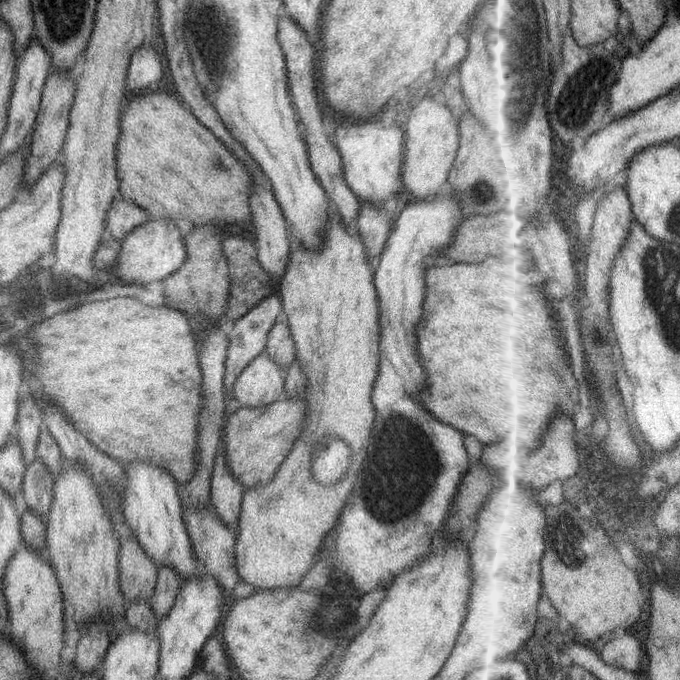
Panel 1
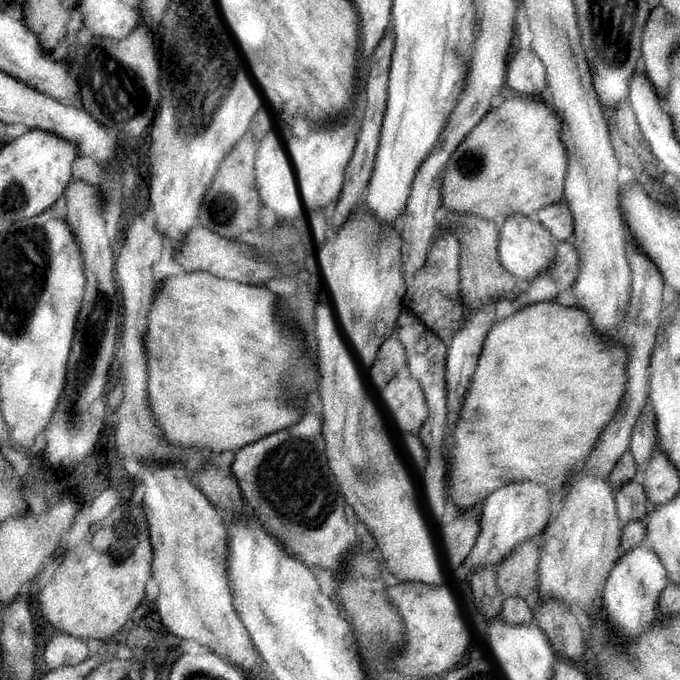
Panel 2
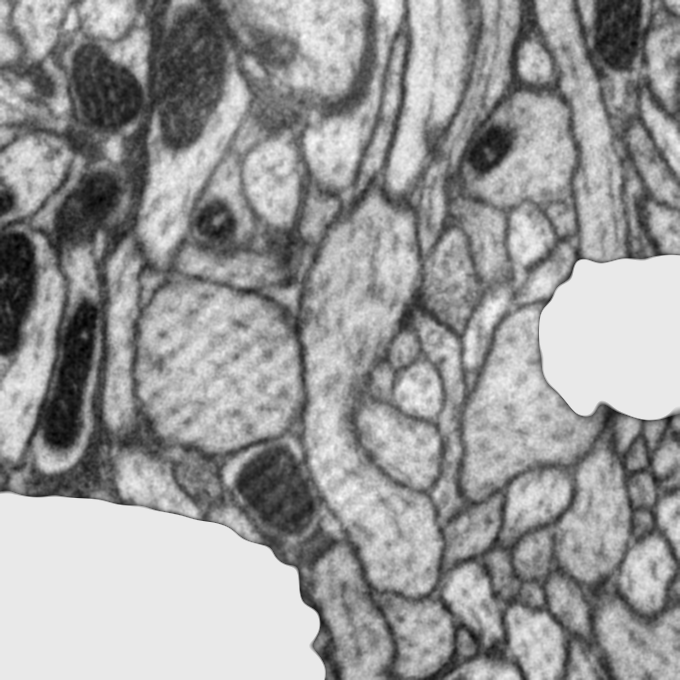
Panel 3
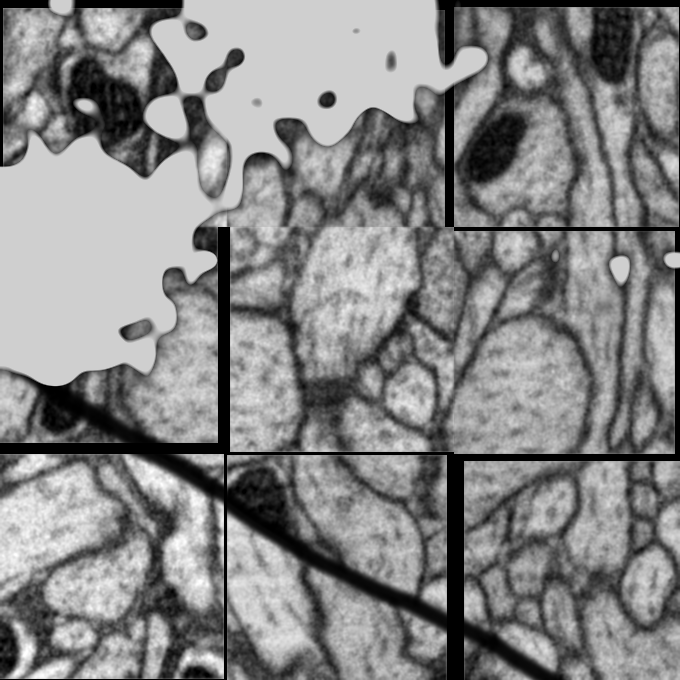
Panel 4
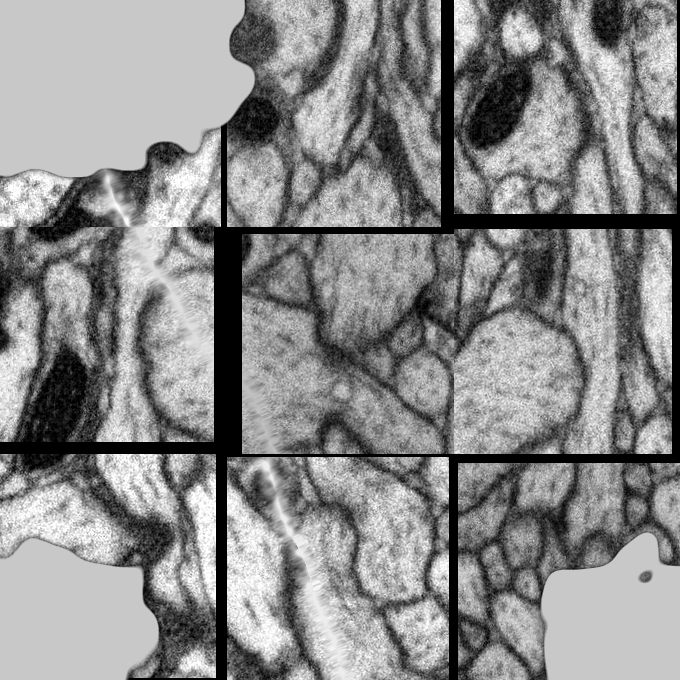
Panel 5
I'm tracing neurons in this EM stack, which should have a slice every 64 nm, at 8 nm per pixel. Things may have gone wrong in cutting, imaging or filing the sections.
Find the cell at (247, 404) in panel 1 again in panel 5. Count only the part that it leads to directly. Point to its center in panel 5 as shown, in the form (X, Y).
(423, 380)

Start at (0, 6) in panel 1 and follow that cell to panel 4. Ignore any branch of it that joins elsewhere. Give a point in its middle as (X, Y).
(660, 71)

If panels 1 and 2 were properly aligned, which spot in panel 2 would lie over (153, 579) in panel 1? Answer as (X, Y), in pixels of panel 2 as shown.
(502, 586)

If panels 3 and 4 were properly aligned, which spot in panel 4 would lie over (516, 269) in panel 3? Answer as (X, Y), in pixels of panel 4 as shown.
(507, 279)

